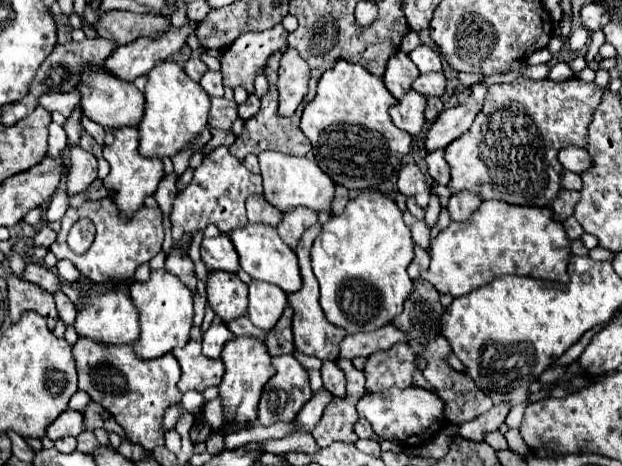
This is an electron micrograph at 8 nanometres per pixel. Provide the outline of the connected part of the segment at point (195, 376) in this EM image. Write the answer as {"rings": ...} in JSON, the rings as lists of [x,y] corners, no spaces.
{"rings":[[[201,327],[191,329],[191,339],[185,347],[177,347],[173,355],[177,357],[181,365],[181,379],[177,383],[179,391],[189,391],[195,389],[203,393],[203,389],[211,385],[219,385],[223,377],[223,361],[221,359],[207,359],[201,353],[201,341],[203,333]]]}

